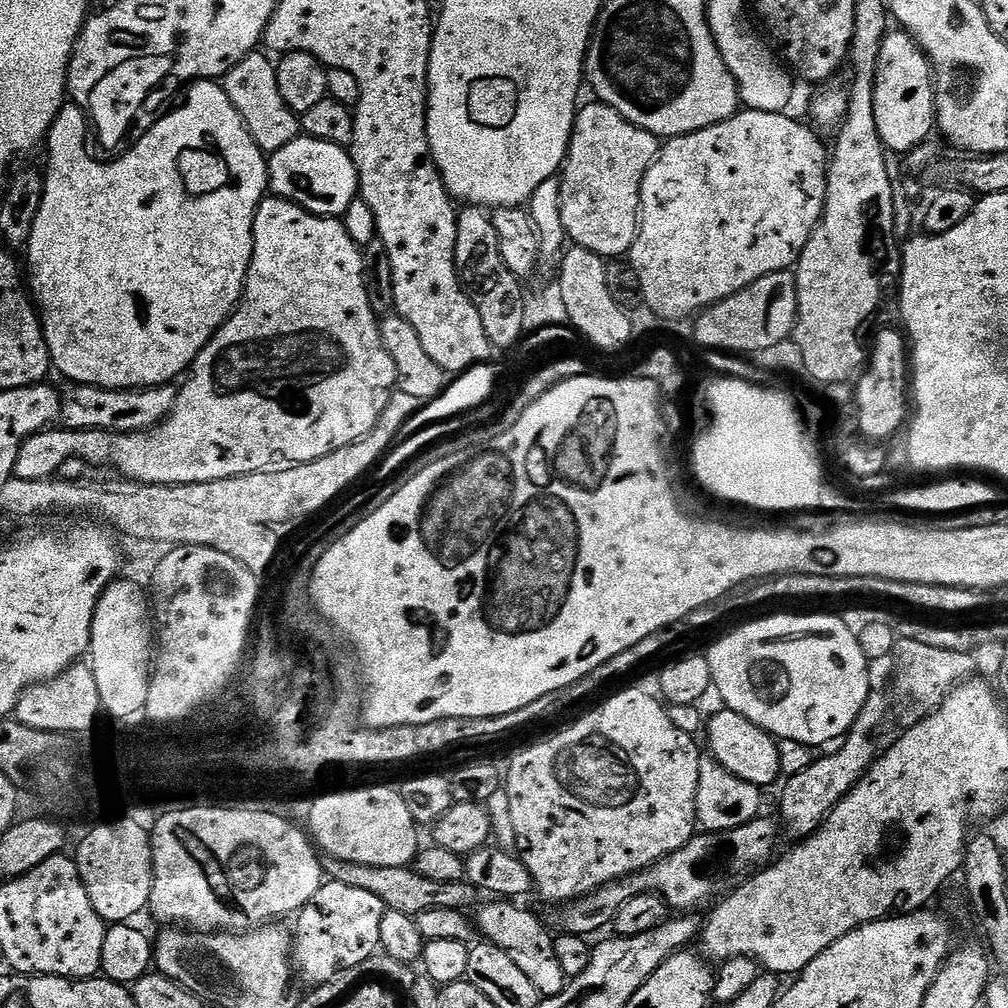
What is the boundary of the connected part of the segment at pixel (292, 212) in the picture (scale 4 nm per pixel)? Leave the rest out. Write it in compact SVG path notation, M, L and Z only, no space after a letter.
M269 195L260 203L254 217L254 254L250 262L248 277L244 283L244 292L236 311L228 317L228 321L215 332L210 342L196 356L196 361L186 373L184 385L179 385L176 401L170 414L161 424L155 424L145 432L106 432L103 430L73 430L67 426L49 427L43 432L29 436L18 450L18 462L14 473L17 480L50 480L59 473L62 462L77 456L89 466L105 464L113 468L125 480L134 480L138 484L201 484L202 482L218 482L226 478L238 478L255 472L267 472L273 466L291 466L309 464L318 458L326 458L326 454L345 448L361 440L382 418L382 410L390 402L393 392L397 391L394 358L386 354L386 346L382 346L378 313L370 306L370 298L366 298L364 285L364 254L362 248L351 240L343 219L330 216L315 216L294 202L282 200L279 196Z

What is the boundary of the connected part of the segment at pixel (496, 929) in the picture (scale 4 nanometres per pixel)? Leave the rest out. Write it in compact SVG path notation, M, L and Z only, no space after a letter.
M500 898L495 902L488 902L477 916L474 916L474 924L485 941L497 944L521 970L526 973L526 978L538 986L541 997L556 996L561 992L566 983L566 977L562 965L558 963L558 954L554 954L554 936L548 933L549 925L539 920L532 912L519 908L519 903L509 902Z

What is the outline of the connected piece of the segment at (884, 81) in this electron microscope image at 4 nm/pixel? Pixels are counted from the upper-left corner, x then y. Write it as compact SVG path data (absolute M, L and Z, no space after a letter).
M903 30L889 31L880 42L874 82L874 126L889 153L906 154L925 143L934 132L936 93L932 65L916 41Z

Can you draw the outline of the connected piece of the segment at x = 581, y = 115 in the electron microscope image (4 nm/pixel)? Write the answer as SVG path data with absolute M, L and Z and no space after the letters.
M591 103L577 111L568 157L559 177L562 222L567 239L575 247L605 258L624 258L636 240L644 171L662 144L653 132L634 126L609 104Z

